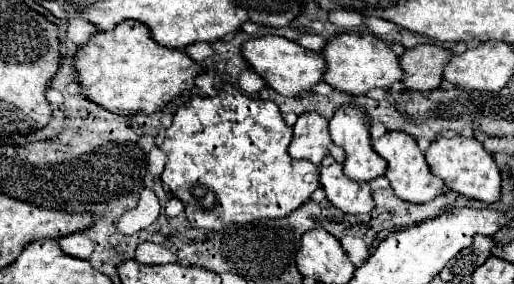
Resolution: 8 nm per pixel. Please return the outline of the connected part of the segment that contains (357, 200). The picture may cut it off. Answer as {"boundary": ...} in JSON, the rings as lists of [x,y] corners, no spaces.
{"boundary":[[[331,155],[323,159],[321,169],[321,187],[327,193],[327,199],[345,213],[371,213],[375,203],[369,193],[369,183],[351,181],[343,175],[341,163]]]}

